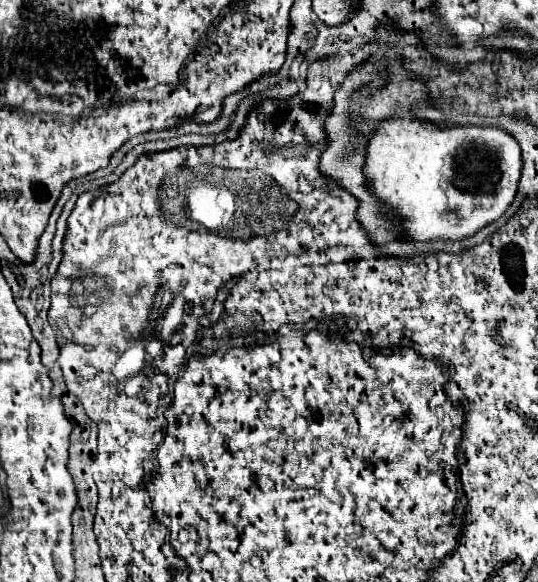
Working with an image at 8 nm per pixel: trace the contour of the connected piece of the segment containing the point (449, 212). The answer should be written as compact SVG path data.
M396 118L380 124L376 134L368 144L366 158L366 176L370 190L392 206L392 214L404 218L406 236L412 240L462 240L472 236L482 226L500 218L506 208L512 204L520 178L520 148L516 140L496 128L448 128L438 130L432 124L412 120L412 118Z

